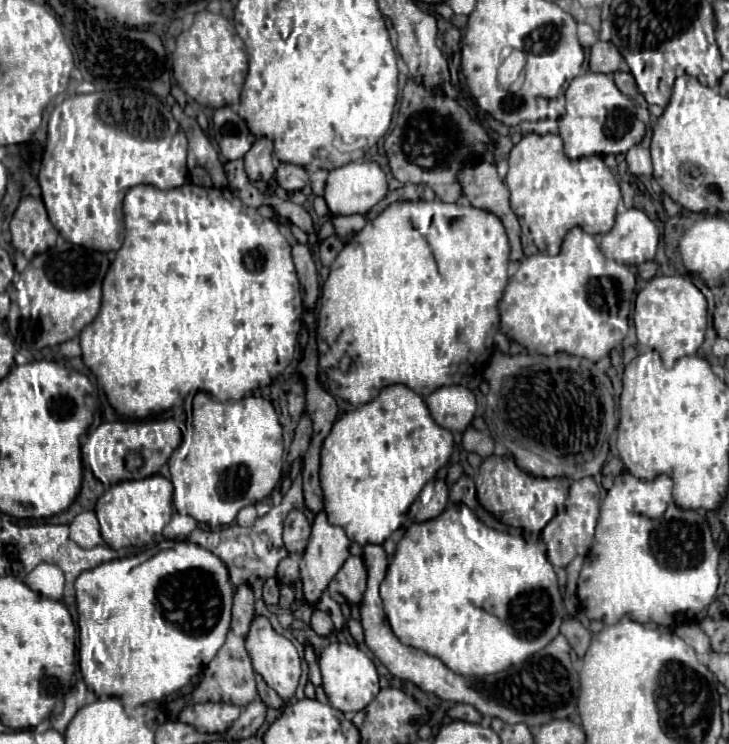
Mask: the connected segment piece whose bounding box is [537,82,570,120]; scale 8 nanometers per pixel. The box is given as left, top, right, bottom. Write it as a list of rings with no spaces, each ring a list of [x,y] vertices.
[[[567,82],[567,84],[561,88],[561,92],[557,94],[557,98],[543,98],[543,96],[537,96],[537,98],[541,98],[541,100],[547,100],[547,104],[543,104],[543,106],[541,106],[541,112],[539,112],[541,120],[558,119],[565,114],[565,92],[569,84],[570,82]]]

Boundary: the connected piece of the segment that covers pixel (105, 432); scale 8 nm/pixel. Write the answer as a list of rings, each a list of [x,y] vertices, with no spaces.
[[[125,420],[125,422],[103,422],[97,430],[89,432],[81,446],[83,464],[89,466],[105,487],[121,480],[139,480],[159,472],[159,468],[169,460],[171,452],[181,444],[181,430],[173,420]]]

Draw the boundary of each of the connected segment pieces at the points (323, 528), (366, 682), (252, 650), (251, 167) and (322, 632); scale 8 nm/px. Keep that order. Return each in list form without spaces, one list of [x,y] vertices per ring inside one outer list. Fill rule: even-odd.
[[[325,512],[317,514],[315,520],[313,520],[313,530],[311,530],[311,538],[309,538],[309,544],[303,552],[303,558],[301,558],[301,580],[303,580],[303,594],[305,594],[305,600],[309,602],[309,606],[317,608],[319,604],[319,598],[321,594],[327,590],[329,582],[335,578],[337,570],[345,564],[345,558],[349,558],[349,538],[345,536],[343,528],[339,526],[331,526],[327,522],[327,516]]]
[[[329,644],[319,656],[319,668],[323,680],[323,690],[333,708],[341,712],[359,712],[379,694],[379,674],[371,658],[351,644]]]
[[[257,616],[253,620],[251,630],[247,634],[247,650],[253,660],[255,672],[259,672],[263,676],[267,686],[273,688],[281,698],[295,698],[295,690],[297,690],[299,678],[301,678],[301,656],[289,638],[277,634],[271,628],[271,622],[265,616]]]
[[[257,138],[251,150],[245,154],[245,172],[251,182],[269,180],[275,174],[273,166],[273,142],[269,138]]]
[[[315,610],[313,616],[311,616],[311,628],[319,634],[319,636],[329,636],[333,632],[333,622],[329,618],[327,612],[321,612],[321,610]]]

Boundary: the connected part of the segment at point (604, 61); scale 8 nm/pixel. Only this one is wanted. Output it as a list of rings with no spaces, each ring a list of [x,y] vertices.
[[[595,42],[593,48],[591,48],[591,60],[589,60],[589,66],[591,66],[591,72],[605,72],[605,74],[611,74],[619,68],[619,62],[621,62],[621,54],[619,50],[615,48],[613,42]]]

